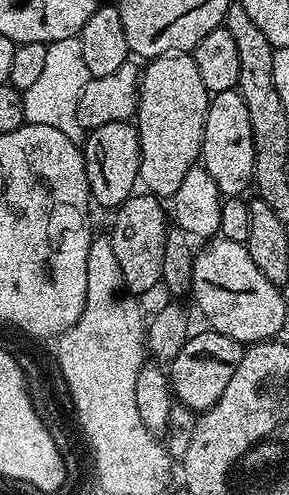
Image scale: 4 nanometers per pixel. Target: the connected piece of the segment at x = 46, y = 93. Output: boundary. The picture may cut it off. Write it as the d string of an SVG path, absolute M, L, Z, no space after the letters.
M80 36L50 41L47 44L47 59L39 79L31 87L23 90L25 102L23 111L25 120L30 125L55 127L55 131L63 131L67 139L80 142L87 130L79 123L79 95L83 95L83 87L87 87L90 75L87 63L83 59L83 43Z

